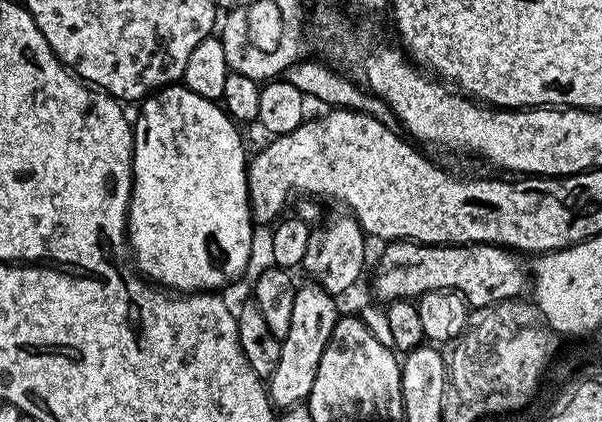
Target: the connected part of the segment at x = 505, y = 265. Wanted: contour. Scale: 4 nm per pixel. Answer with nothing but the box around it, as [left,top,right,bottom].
[372,241,528,309]

